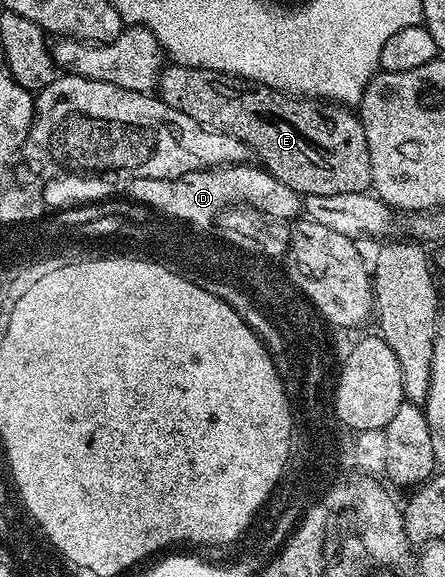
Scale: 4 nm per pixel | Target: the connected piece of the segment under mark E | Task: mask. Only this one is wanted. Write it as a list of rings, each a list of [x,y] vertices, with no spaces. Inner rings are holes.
[[[176,63],[163,67],[158,76],[156,95],[165,104],[172,106],[172,110],[188,114],[188,118],[202,127],[223,132],[244,142],[256,157],[257,163],[294,192],[306,196],[352,194],[365,192],[371,187],[372,166],[368,138],[364,138],[364,126],[359,113],[349,107],[329,100],[291,96],[288,92],[277,92],[275,88],[256,84],[253,80],[242,80],[239,76],[229,76],[216,70],[189,68]]]

